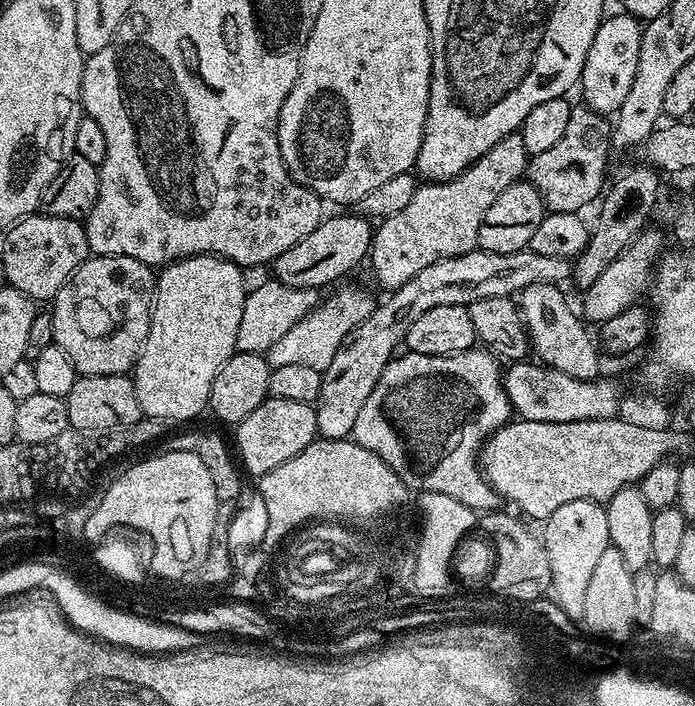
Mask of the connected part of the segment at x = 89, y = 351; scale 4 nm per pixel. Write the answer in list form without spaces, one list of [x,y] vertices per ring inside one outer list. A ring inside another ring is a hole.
[[[92,256],[51,301],[54,342],[70,354],[81,376],[131,373],[148,337],[156,276],[149,265],[125,256]]]

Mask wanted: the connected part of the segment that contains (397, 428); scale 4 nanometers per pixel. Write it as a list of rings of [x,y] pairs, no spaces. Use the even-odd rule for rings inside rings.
[[[480,346],[449,356],[410,351],[393,356],[386,370],[382,370],[382,378],[378,378],[374,390],[370,390],[366,406],[362,406],[358,413],[351,439],[358,446],[378,454],[378,458],[382,458],[382,462],[402,478],[409,490],[450,494],[450,498],[458,498],[458,502],[473,510],[495,509],[498,497],[485,480],[478,457],[484,441],[514,416],[512,403],[504,389],[502,364],[500,368],[499,363],[501,361],[491,351]]]

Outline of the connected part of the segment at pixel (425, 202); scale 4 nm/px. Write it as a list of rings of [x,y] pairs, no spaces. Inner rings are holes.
[[[513,134],[502,138],[498,146],[494,146],[481,160],[475,160],[462,174],[458,174],[453,180],[438,180],[424,182],[417,187],[414,198],[398,214],[390,214],[390,218],[379,221],[375,225],[372,234],[372,250],[370,253],[370,265],[376,275],[378,283],[384,290],[401,288],[418,270],[425,266],[431,266],[433,262],[442,262],[442,258],[454,258],[467,252],[477,251],[478,226],[482,226],[482,218],[486,218],[486,210],[510,186],[514,181],[525,175],[529,162],[528,151],[519,134]]]

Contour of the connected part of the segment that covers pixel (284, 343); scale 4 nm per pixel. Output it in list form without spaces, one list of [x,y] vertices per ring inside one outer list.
[[[344,288],[328,299],[325,297],[313,311],[300,319],[286,332],[285,336],[270,347],[266,353],[269,367],[273,369],[297,363],[302,366],[311,366],[314,370],[323,373],[344,344],[345,338],[369,317],[373,307],[374,300],[356,288]]]

